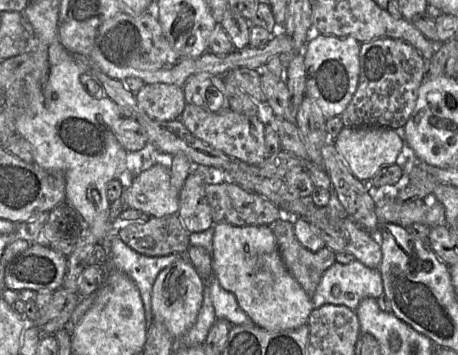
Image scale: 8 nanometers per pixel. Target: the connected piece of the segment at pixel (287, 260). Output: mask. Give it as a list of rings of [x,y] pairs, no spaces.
[[[283,215],[272,226],[284,265],[310,298],[324,274],[334,264],[335,252],[326,246],[316,252],[298,241],[293,218]]]

